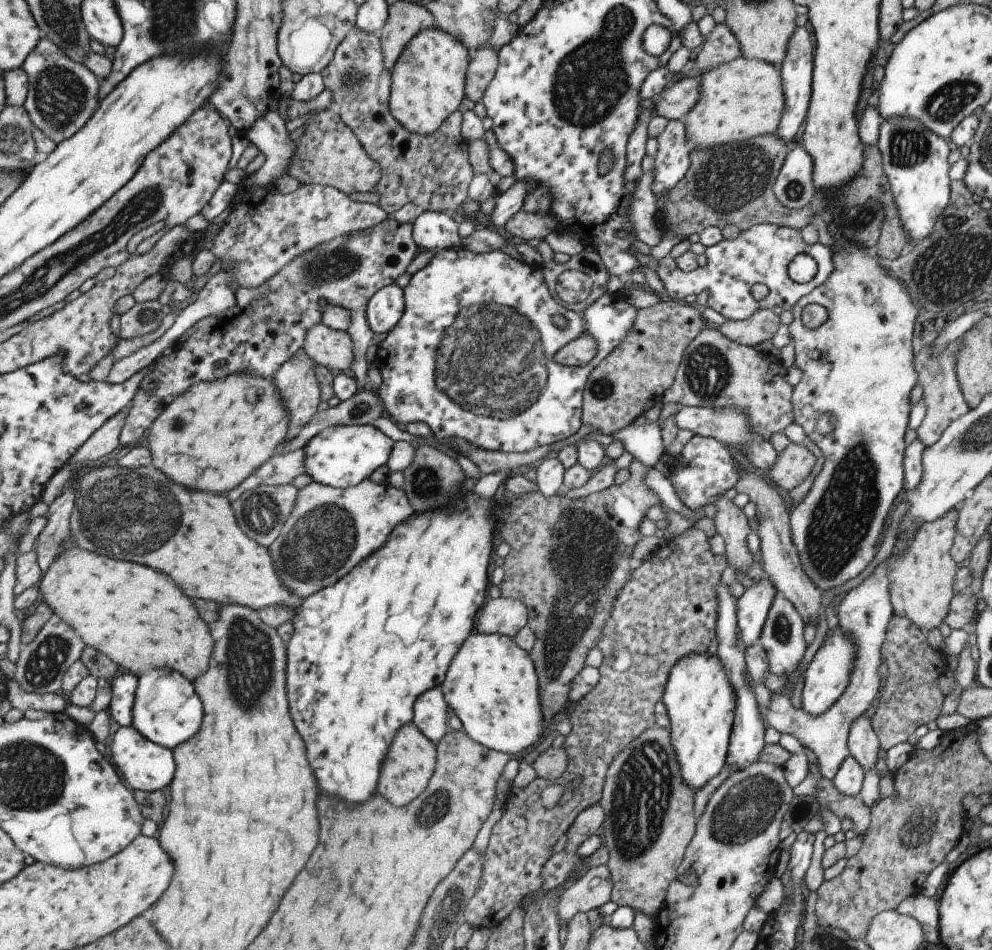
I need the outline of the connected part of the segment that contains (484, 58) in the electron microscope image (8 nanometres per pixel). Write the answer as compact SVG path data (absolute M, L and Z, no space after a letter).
M491 46L479 47L469 55L464 78L464 96L476 103L493 78L498 56Z

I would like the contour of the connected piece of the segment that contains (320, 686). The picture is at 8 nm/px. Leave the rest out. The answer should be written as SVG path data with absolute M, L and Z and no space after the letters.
M467 489L464 494L457 493L448 503L421 511L414 510L410 519L399 523L386 538L383 546L367 555L359 568L353 568L347 576L343 576L333 586L325 587L323 592L317 591L301 600L299 608L294 612L290 620L292 633L287 641L287 660L285 660L285 688L287 688L287 702L289 702L289 716L293 720L293 726L299 728L299 736L307 740L307 760L311 760L311 770L315 772L315 780L319 780L319 790L327 794L341 796L343 800L349 798L349 802L365 802L377 784L377 774L381 760L385 756L387 744L391 742L393 734L399 726L407 724L411 720L411 706L419 694L423 694L427 688L439 686L444 679L445 670L451 662L459 645L474 630L476 614L487 599L488 564L493 552L494 533L498 518L493 514L496 507L495 500L477 496L473 489Z

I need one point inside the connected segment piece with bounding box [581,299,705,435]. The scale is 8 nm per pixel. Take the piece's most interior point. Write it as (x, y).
(628, 381)

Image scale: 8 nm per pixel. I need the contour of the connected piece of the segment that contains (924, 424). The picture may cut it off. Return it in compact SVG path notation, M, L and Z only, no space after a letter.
M962 336L951 342L937 358L929 357L929 345L921 346L914 354L916 382L921 384L922 397L925 399L926 411L918 428L915 430L917 438L925 447L931 446L943 430L956 418L963 416L970 408L963 398L954 371L954 354L962 345Z

